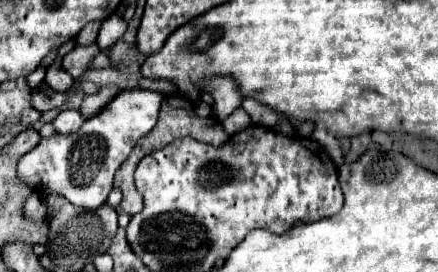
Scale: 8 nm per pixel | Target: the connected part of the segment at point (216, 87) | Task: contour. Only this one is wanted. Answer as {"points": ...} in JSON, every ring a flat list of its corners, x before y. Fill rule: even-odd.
{"points":[[223,77,209,79,205,83,205,91,215,97,213,113,219,121,223,121,227,115,231,115,241,105,241,99,243,99,239,95,239,89,235,87,233,79,223,79]]}

